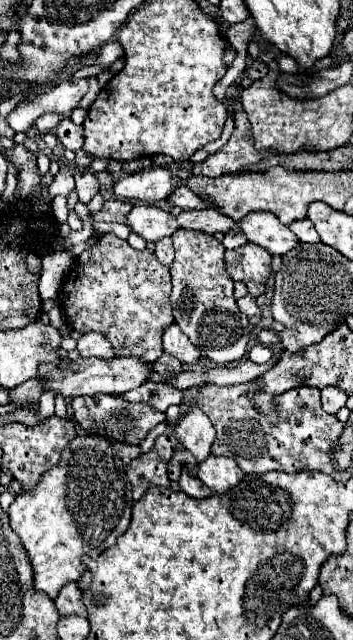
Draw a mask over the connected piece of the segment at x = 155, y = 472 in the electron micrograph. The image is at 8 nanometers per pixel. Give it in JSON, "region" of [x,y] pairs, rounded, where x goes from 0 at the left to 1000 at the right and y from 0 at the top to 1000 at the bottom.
{"region":[[[470,675],[442,684],[442,691],[419,709],[391,713],[385,719],[374,719],[357,728],[357,744],[374,756],[374,778],[380,781],[397,781],[397,775],[425,759],[465,759],[465,763],[482,759],[470,728],[476,728],[476,719],[487,716],[504,692],[493,675]]]}

